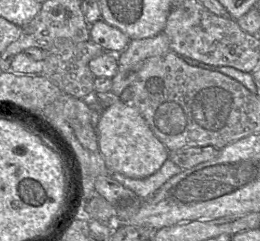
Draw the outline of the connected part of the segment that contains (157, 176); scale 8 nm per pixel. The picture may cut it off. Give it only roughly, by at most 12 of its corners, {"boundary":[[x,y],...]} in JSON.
{"boundary":[[168,158],[158,171],[134,179],[111,173],[114,180],[148,199],[182,169]]}

